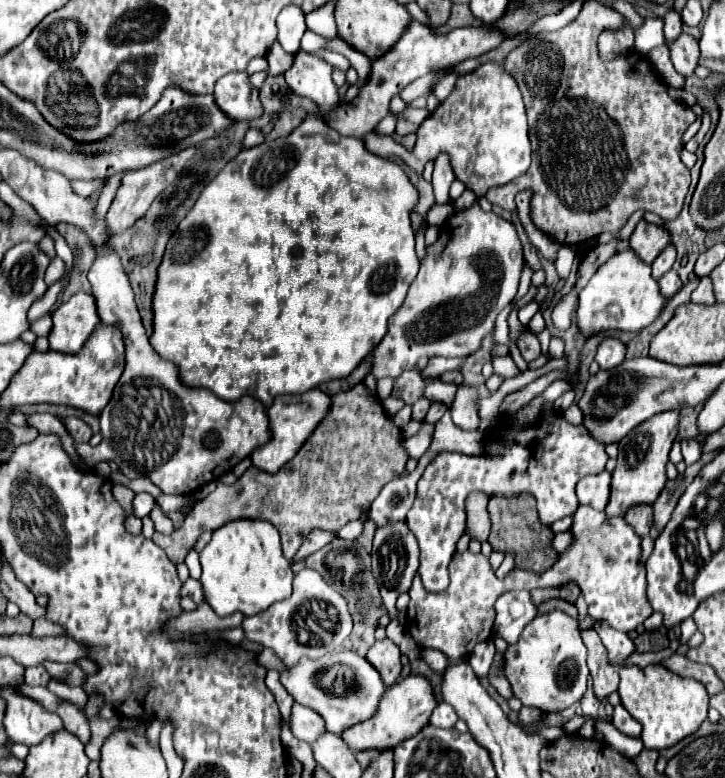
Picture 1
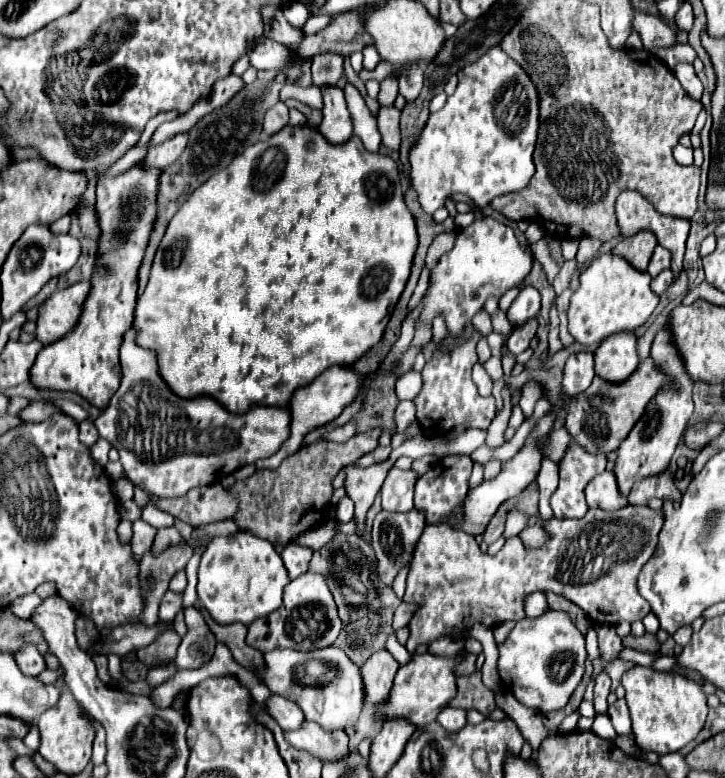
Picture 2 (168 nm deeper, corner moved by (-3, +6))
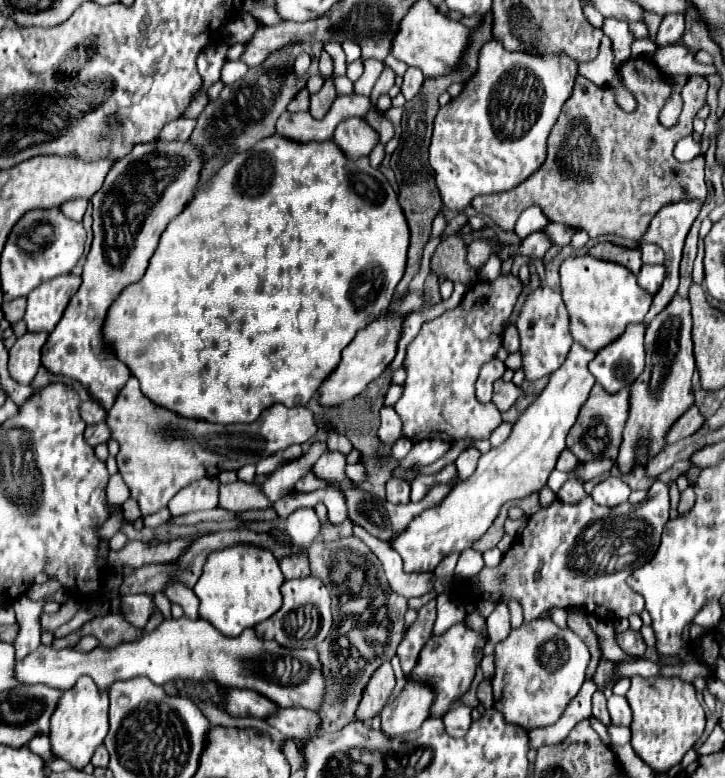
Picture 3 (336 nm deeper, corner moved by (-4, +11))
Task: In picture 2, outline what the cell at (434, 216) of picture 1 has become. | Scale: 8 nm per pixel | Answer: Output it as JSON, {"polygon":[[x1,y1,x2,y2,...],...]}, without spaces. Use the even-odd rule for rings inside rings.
{"polygon":[[498,45,484,53,476,63,458,71,458,87,446,105,430,113,418,141,410,147,410,177,418,193,420,207,432,215,452,193,468,195,478,207,486,207,494,197,520,191,534,175,532,153,538,135,538,93,530,77]]}

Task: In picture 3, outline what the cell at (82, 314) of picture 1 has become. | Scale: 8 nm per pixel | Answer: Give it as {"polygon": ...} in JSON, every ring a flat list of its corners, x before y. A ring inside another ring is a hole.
{"polygon":[[63,274,31,290,27,294,27,310,23,316,27,332,53,332,79,284,79,276]]}

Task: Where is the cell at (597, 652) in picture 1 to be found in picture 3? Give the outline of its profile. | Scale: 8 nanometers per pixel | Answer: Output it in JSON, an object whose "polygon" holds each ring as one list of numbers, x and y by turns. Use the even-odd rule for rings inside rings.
{"polygon":[[597,690,595,696,593,696,593,716,595,716,597,720,601,720,605,726,611,724,609,712,607,712,607,700,605,700,605,696,603,696,601,690]]}

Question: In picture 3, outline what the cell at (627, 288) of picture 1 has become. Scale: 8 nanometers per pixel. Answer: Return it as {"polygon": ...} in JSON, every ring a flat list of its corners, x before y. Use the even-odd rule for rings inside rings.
{"polygon":[[577,256,561,262,559,276,561,296,571,318,571,336,587,350,597,352,615,342,629,324,643,322,643,316,649,312,651,294,643,292,637,286,637,278,621,264,603,262,593,256]]}

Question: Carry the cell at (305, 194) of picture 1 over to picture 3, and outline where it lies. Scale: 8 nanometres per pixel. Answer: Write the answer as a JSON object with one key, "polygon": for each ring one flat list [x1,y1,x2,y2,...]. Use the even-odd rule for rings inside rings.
{"polygon":[[275,134,255,144,255,148,239,152,225,162,219,172,197,190,185,210,171,220,153,258,149,260,145,276,127,286,111,304,103,324,103,342,113,350,115,358,129,368,131,376,139,380,141,392,155,406,167,408,189,420,205,420,213,424,251,424,265,408,277,402,293,408,305,406,313,398,323,380,337,368,343,348,361,328,379,318,381,310,391,304,395,286,399,284,407,262,407,244,409,228,403,210,399,208,397,194,389,186,387,178,369,166,367,158,359,158,351,164,333,140,299,144]]}

